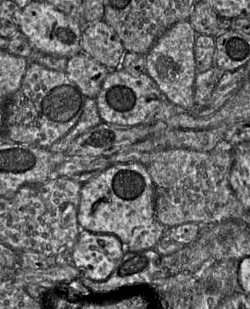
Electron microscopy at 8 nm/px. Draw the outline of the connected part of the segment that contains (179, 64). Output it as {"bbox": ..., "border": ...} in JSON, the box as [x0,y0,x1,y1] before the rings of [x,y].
{"bbox":[145,20,198,110],"border":[[[188,20],[169,27],[145,55],[146,73],[154,80],[161,92],[179,110],[194,108],[194,83],[197,74],[194,45],[198,34]]]}

